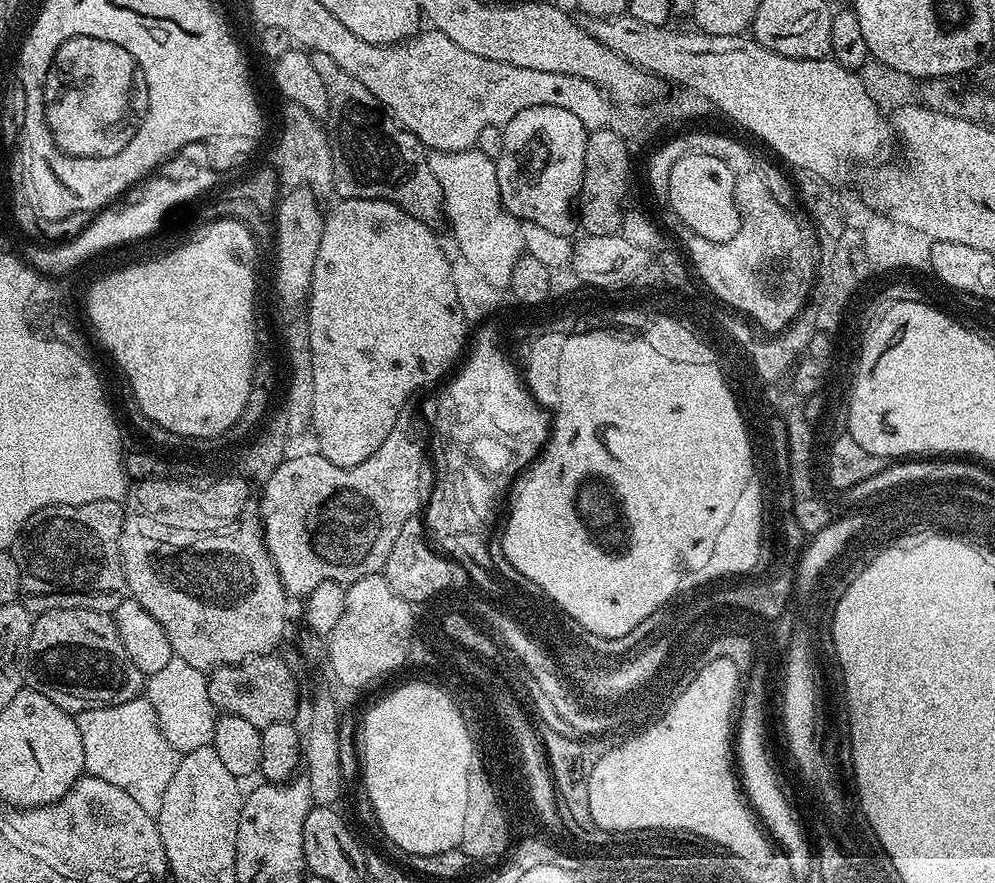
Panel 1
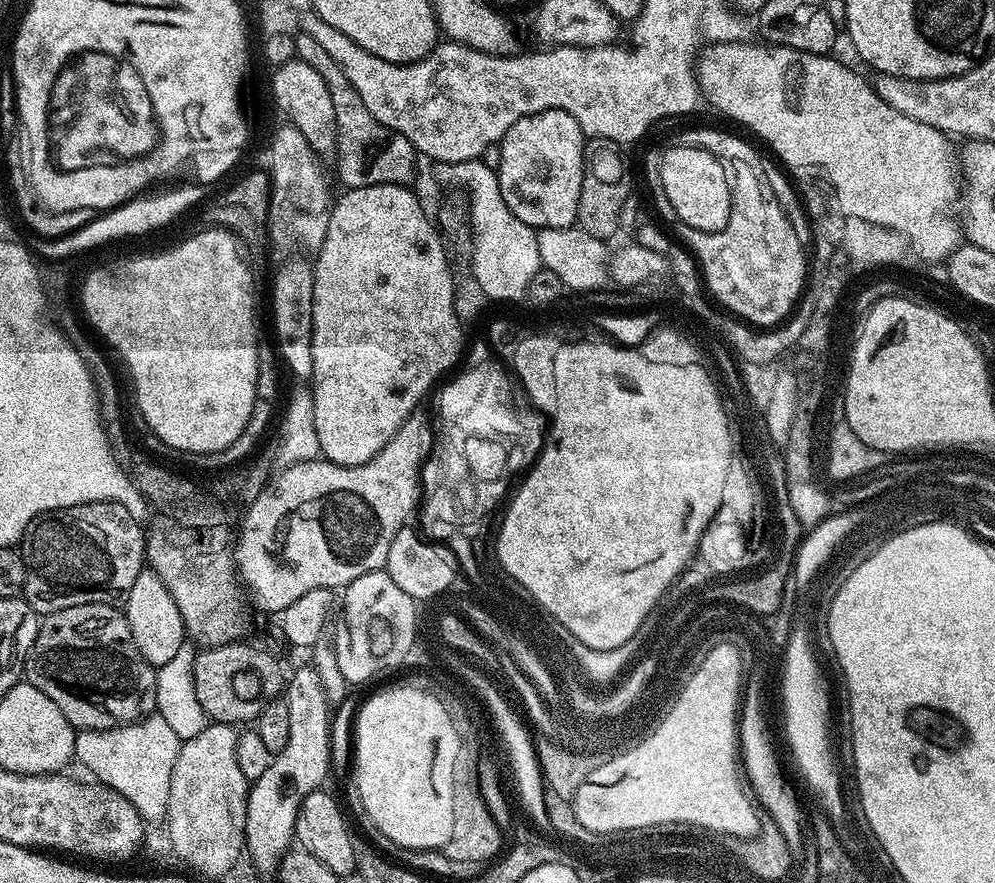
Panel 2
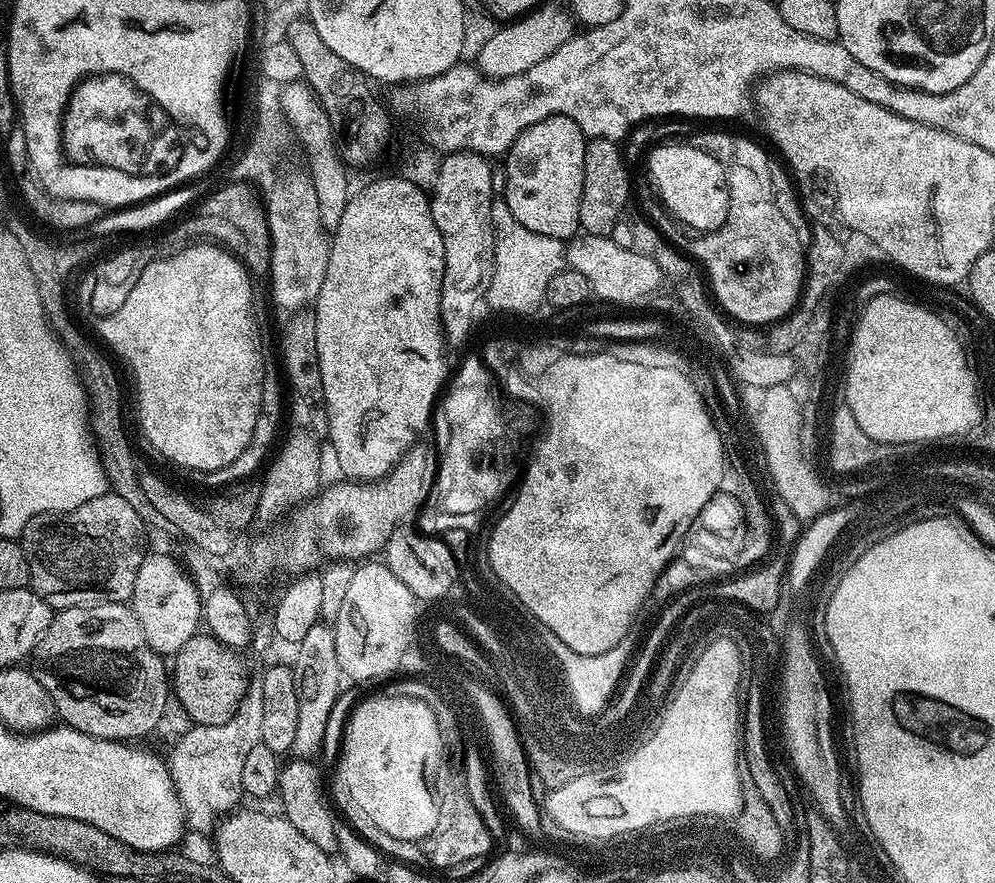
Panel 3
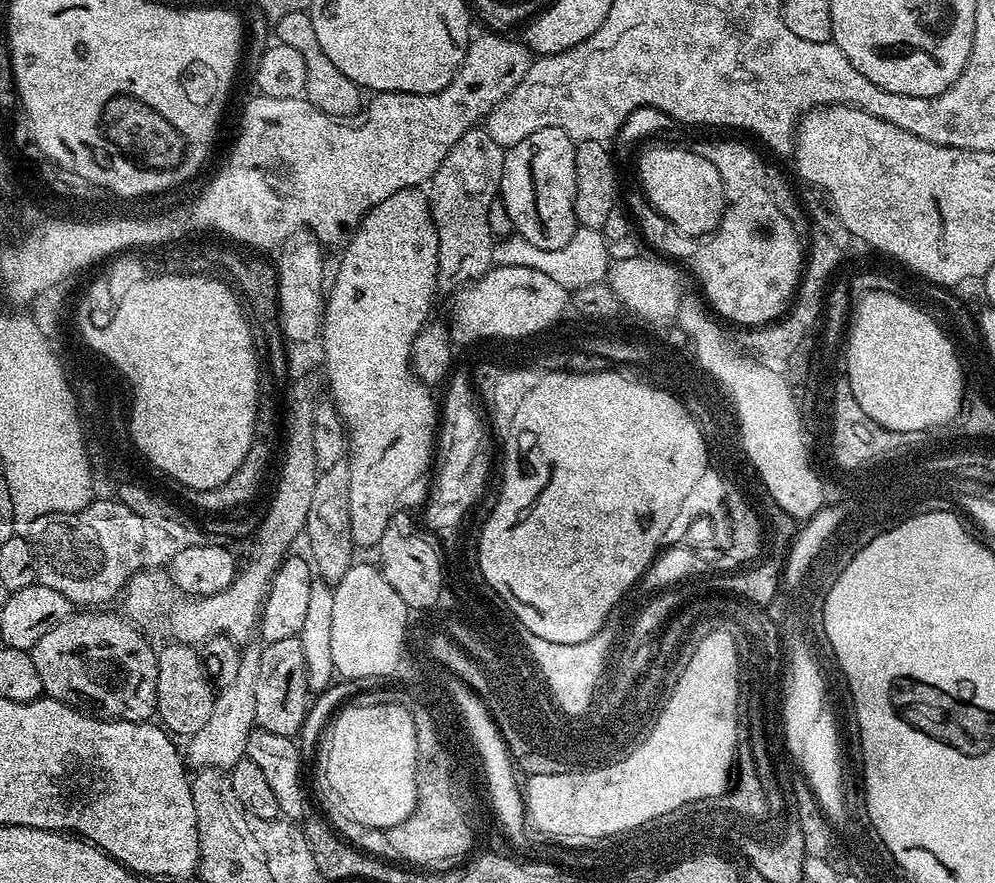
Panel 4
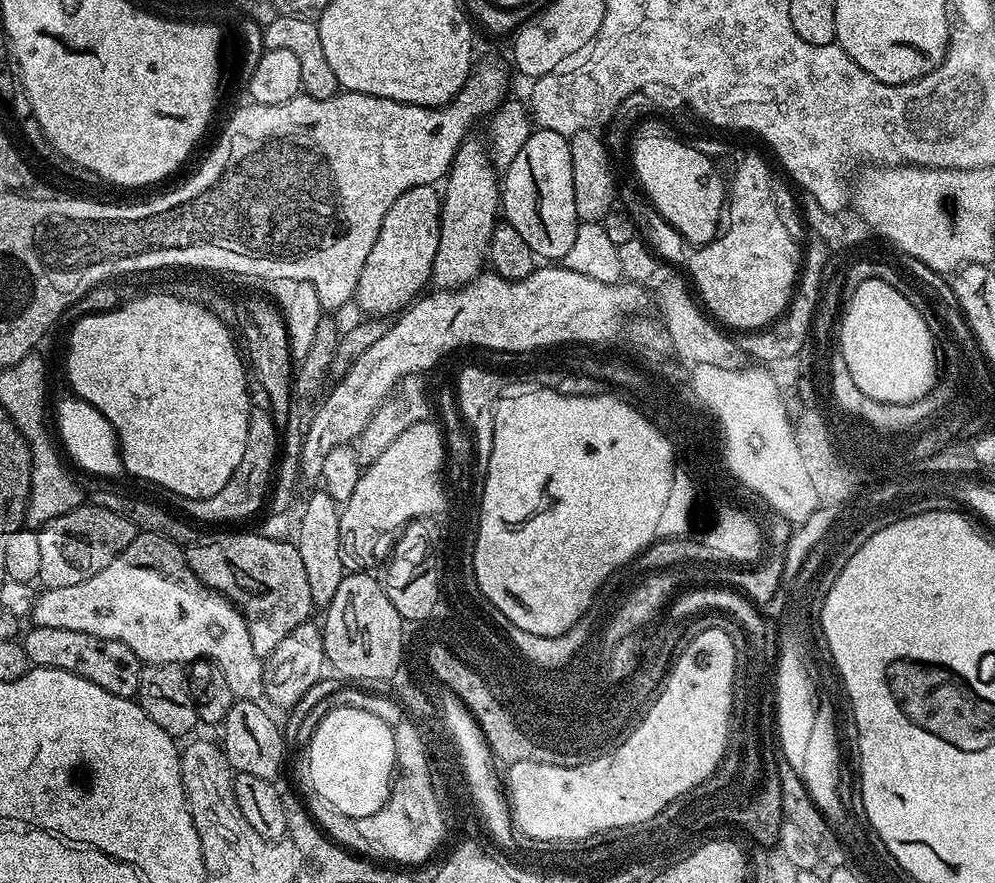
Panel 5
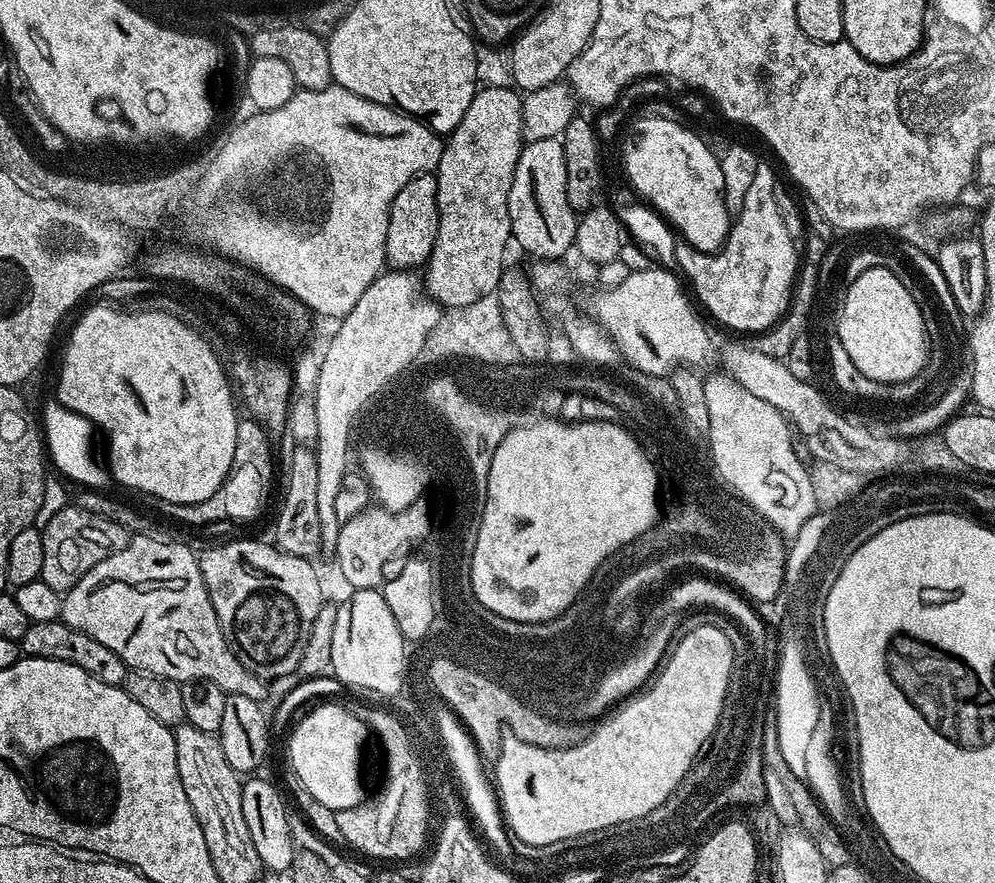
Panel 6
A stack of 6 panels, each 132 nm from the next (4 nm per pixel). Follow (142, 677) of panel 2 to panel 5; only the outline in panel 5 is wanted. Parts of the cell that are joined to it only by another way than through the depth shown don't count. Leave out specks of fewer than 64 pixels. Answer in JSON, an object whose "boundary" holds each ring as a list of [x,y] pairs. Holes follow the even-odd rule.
{"boundary":[[[32,626],[29,629],[22,636],[29,665],[73,672],[102,686],[102,690],[110,690],[110,694],[132,698],[139,693],[142,661],[136,657],[134,650],[130,650],[130,646],[98,638],[94,634],[82,634],[78,630],[50,630],[50,626]]]}

